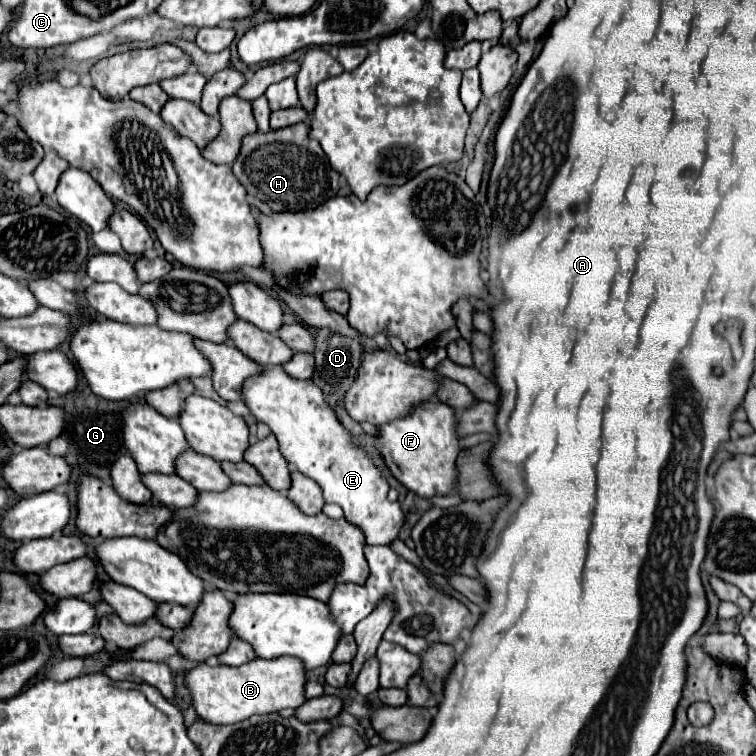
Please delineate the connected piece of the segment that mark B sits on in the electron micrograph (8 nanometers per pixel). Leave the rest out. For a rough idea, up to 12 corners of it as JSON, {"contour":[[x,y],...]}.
{"contour":[[297,658],[199,664],[185,682],[197,714],[235,724],[303,706]]}

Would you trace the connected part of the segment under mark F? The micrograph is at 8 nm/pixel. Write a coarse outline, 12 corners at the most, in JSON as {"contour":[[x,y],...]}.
{"contour":[[433,400],[381,426],[393,476],[421,498],[457,490],[459,420]]}

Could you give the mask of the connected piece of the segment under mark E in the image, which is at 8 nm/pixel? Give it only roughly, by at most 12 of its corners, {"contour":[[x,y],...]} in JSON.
{"contour":[[281,366],[243,400],[325,502],[391,544],[387,480],[311,380]]}

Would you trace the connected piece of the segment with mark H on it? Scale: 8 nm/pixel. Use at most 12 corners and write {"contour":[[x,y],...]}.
{"contour":[[309,124],[243,136],[233,174],[273,212],[339,192]]}

